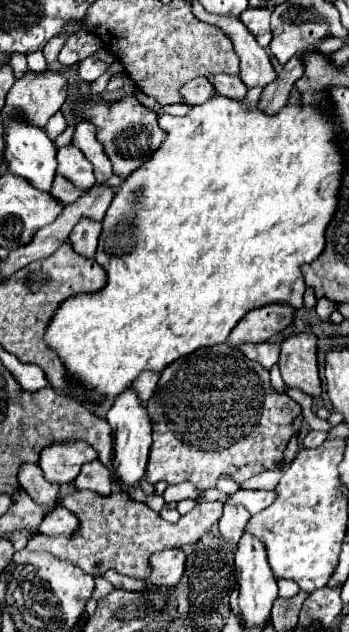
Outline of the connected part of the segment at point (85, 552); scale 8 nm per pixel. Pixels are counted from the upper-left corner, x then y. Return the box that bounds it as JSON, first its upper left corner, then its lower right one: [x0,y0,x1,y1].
[26,491,222,579]

